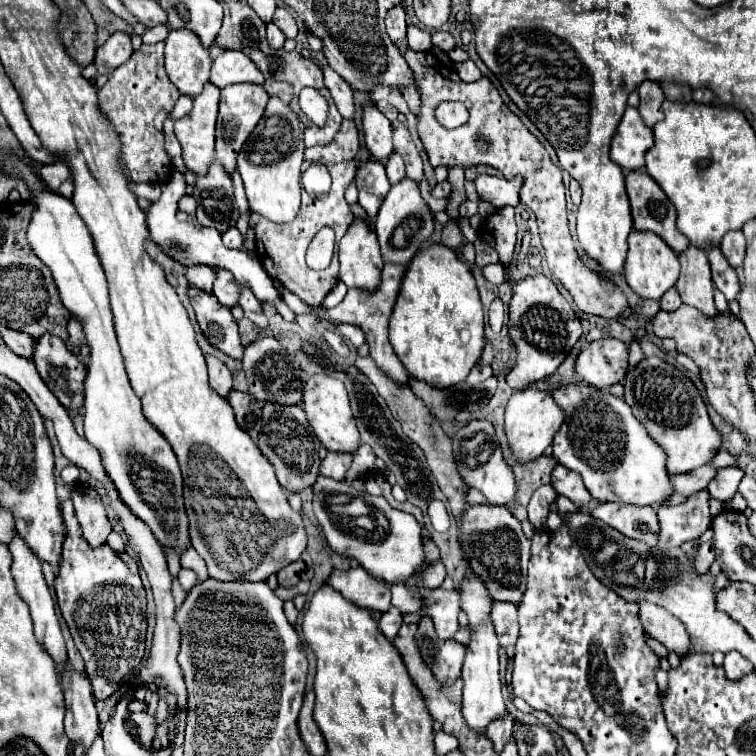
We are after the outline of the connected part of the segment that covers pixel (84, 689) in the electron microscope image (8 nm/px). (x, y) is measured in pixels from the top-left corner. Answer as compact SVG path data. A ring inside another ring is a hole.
M68 665L62 673L62 689L66 701L66 735L74 745L82 743L84 751L88 751L94 739L100 735L102 727L98 711L94 707L92 685L84 675L74 673Z

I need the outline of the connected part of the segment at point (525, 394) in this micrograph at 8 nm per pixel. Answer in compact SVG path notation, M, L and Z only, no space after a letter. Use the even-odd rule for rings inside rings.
M522 389L514 393L506 405L506 415L504 415L504 431L508 437L512 457L518 463L526 463L526 461L534 461L536 457L542 457L546 447L552 443L554 433L560 429L562 421L564 421L564 413L548 391Z

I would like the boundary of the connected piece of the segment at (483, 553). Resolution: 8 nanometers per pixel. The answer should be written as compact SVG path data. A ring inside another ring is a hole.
M470 505L458 521L458 543L470 569L484 581L488 593L496 601L518 603L528 575L530 543L522 531L522 523L504 505Z

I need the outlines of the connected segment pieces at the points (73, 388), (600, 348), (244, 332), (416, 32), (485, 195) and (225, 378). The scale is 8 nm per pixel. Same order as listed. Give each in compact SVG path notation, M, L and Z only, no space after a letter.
M52 333L36 339L32 361L48 385L48 389L58 397L66 409L80 409L84 403L84 375L86 365L68 351L66 343Z
M600 339L592 341L576 359L576 375L592 387L606 389L614 383L620 383L628 371L628 347L618 339Z
M240 319L238 321L238 327L240 327L240 337L242 337L242 345L248 345L250 341L254 341L258 335L260 335L260 329L258 325L254 325L250 319Z
M410 25L408 27L408 47L416 49L416 51L430 51L432 49L430 33L416 27L416 25Z
M478 175L474 179L476 183L476 191L480 195L482 201L488 201L492 205L506 207L518 205L518 185L520 181L508 181L508 179L498 179L498 177L490 177L490 175Z
M206 355L206 363L208 363L208 375L210 375L210 387L220 393L222 397L228 395L228 391L232 389L232 373L228 371L228 367L224 367L222 361L218 361L214 355Z

